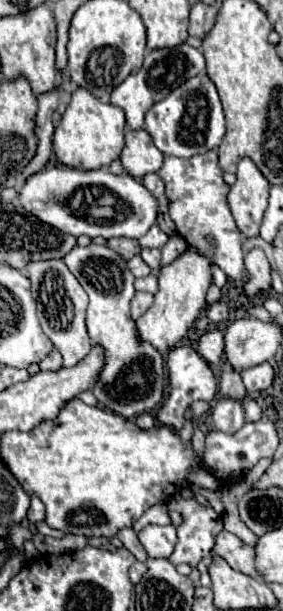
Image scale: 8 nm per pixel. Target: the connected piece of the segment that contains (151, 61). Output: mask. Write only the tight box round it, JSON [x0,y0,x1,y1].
[110,42,206,130]

